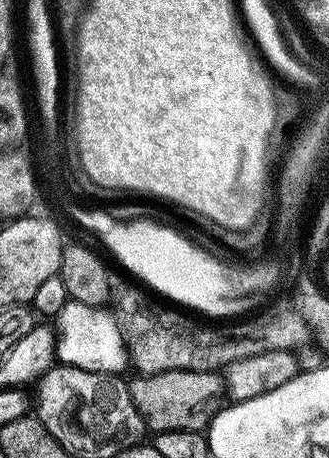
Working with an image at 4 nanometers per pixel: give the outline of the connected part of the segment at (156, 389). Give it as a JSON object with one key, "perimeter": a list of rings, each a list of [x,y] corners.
{"perimeter":[[[168,370],[142,374],[128,383],[131,400],[150,431],[196,430],[204,431],[217,411],[222,409],[223,378],[220,373],[204,370]]]}

